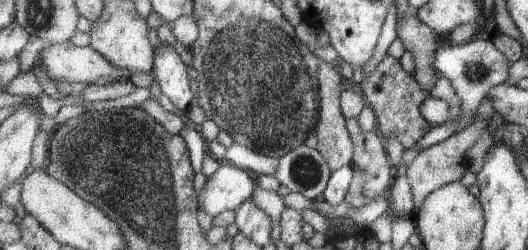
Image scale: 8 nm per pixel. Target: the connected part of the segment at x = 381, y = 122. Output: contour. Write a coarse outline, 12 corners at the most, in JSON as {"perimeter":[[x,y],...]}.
{"perimeter":[[385,54],[360,83],[385,140],[413,149],[430,94]]}

